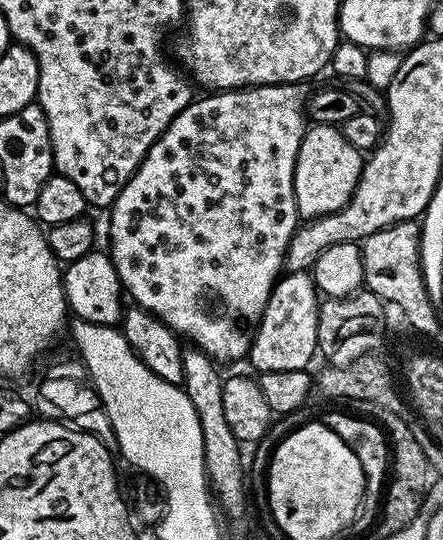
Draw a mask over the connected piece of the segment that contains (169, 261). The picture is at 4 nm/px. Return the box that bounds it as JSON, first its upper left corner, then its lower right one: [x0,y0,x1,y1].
[108,82,307,363]

